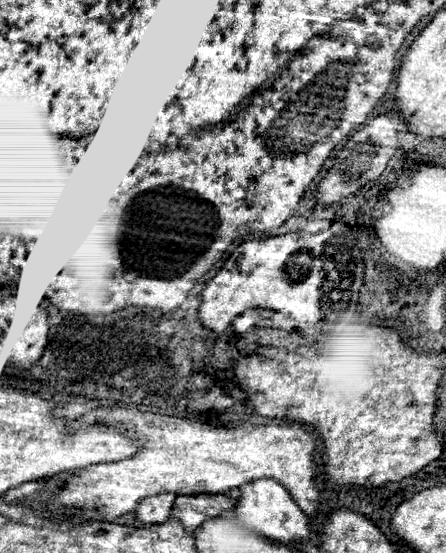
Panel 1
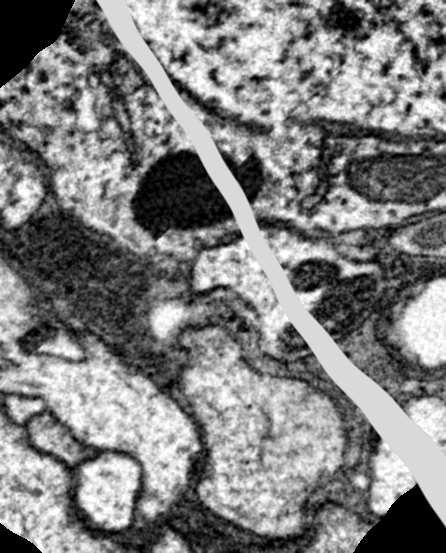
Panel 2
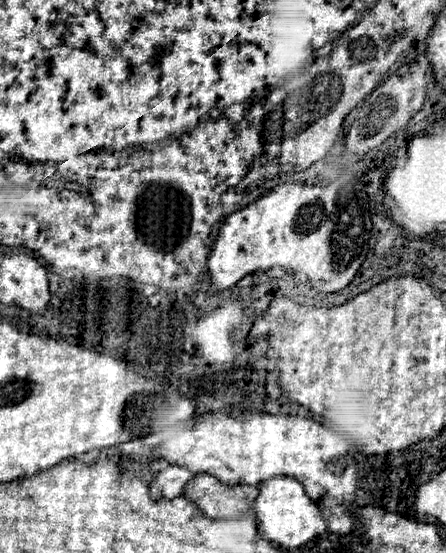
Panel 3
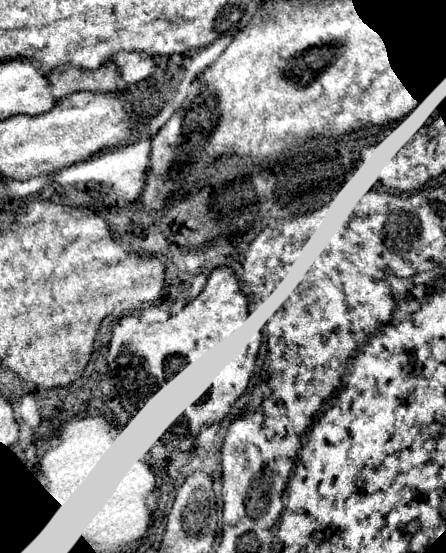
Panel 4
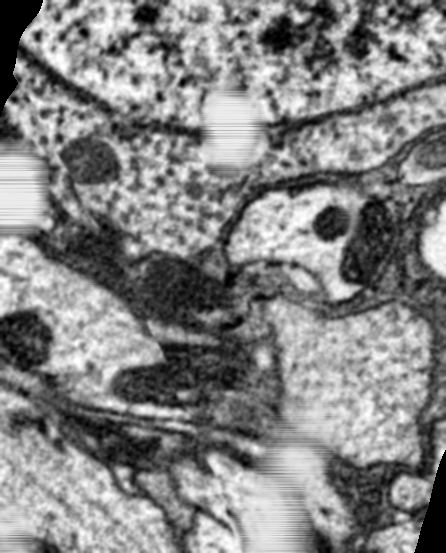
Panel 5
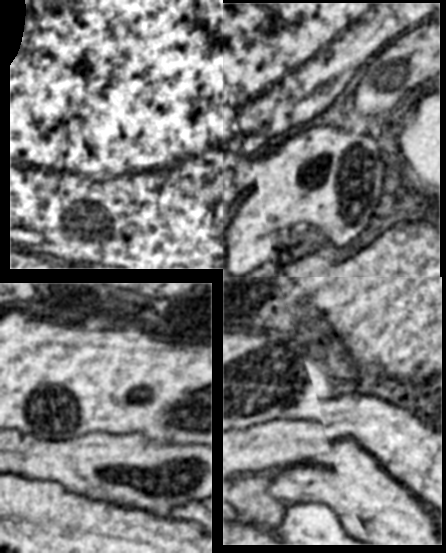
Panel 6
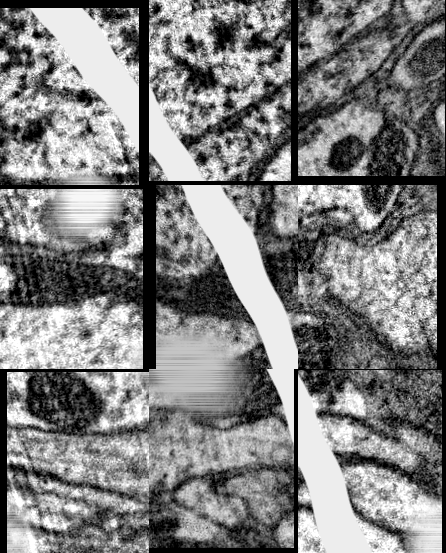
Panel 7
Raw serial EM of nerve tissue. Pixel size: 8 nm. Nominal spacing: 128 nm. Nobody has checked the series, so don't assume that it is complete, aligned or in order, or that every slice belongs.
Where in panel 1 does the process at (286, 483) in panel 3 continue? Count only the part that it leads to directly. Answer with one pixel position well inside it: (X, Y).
(265, 508)

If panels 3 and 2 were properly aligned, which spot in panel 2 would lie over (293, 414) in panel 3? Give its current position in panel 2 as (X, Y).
(186, 423)

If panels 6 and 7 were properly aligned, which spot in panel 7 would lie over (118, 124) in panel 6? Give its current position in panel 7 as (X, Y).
(82, 133)

